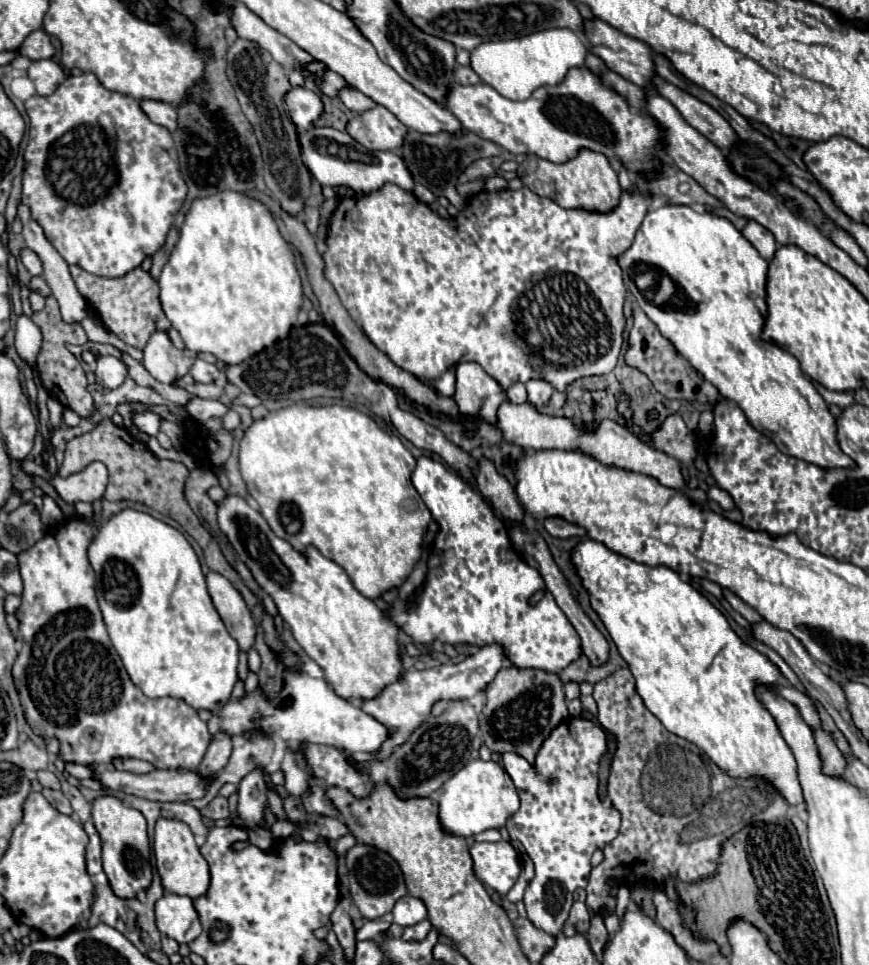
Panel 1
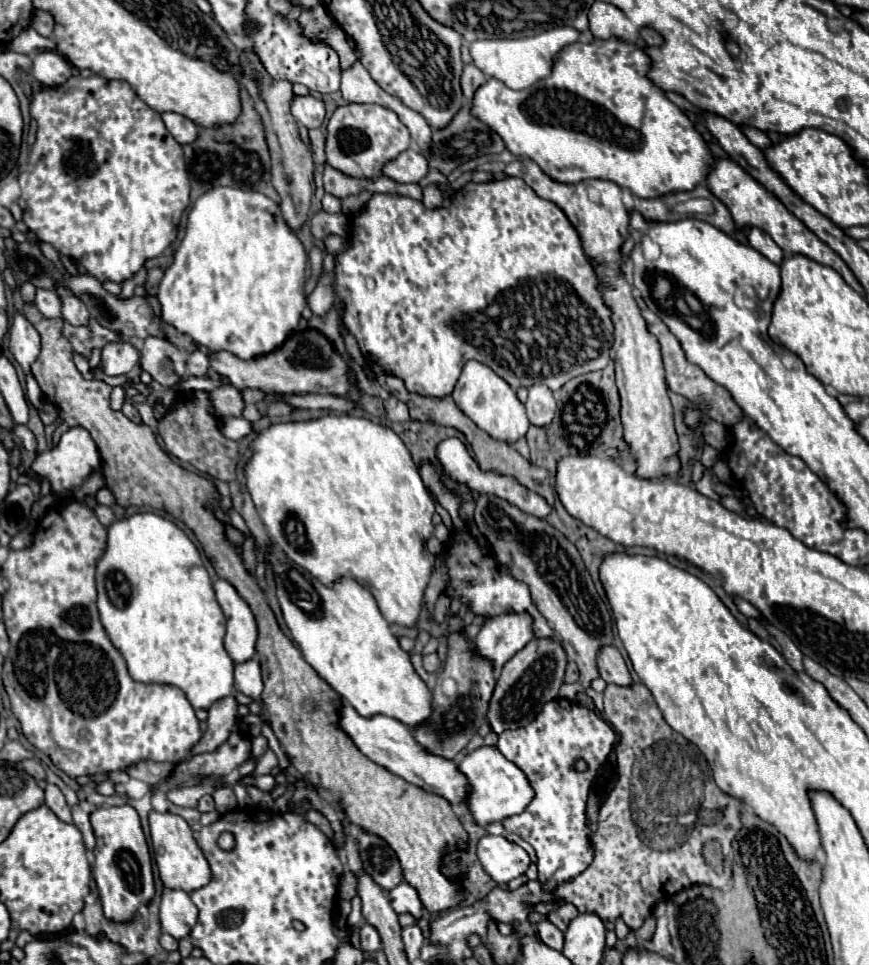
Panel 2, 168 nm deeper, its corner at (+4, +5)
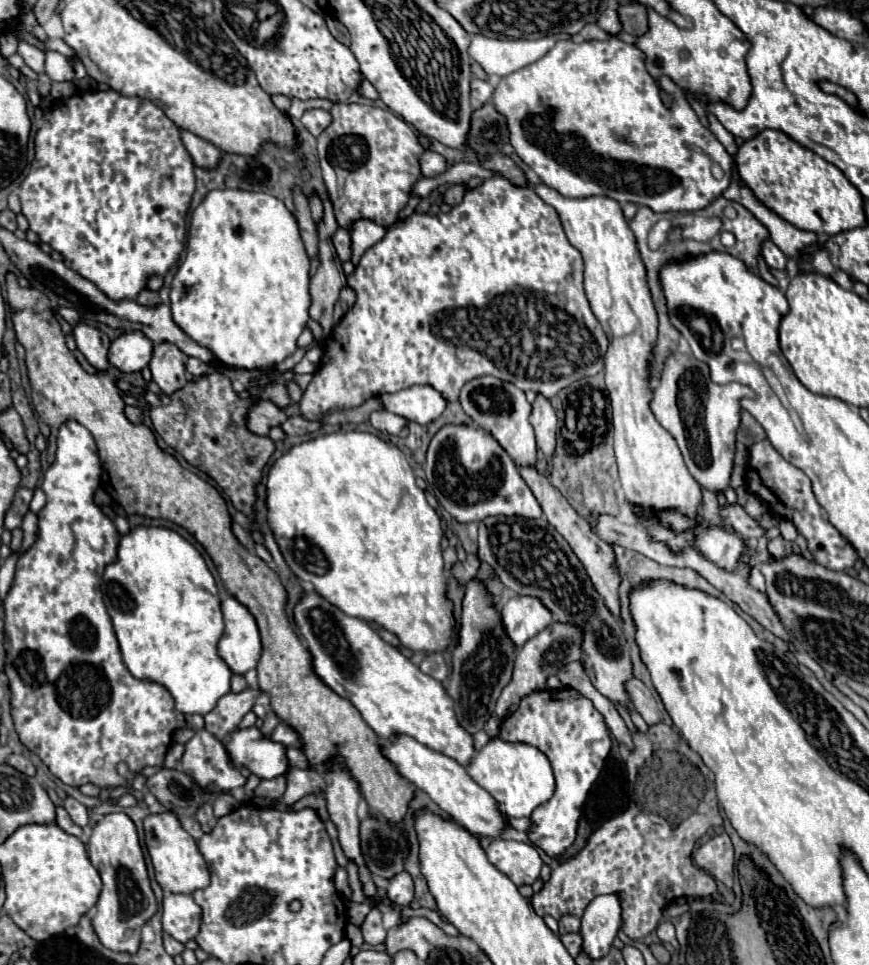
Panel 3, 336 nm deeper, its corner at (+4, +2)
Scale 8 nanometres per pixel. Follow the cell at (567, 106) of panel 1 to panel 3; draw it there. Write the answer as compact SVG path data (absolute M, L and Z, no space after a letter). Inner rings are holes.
M611 37L607 41L585 41L585 43L559 41L543 59L523 67L517 73L511 73L509 77L503 77L499 87L495 89L493 103L495 103L497 111L507 117L511 145L515 147L515 153L539 175L539 179L547 187L557 189L561 195L565 195L565 197L593 197L593 195L601 195L601 197L615 199L619 203L631 201L635 205L647 205L653 211L697 211L697 209L703 209L711 201L715 201L715 197L721 197L723 191L729 187L731 177L733 177L733 157L717 141L717 137L707 127L701 125L697 113L693 111L693 107L689 105L685 95L679 91L679 87L671 79L667 79L667 77L661 77L661 85L657 85L655 79L647 73L643 59L645 59L645 55L635 45L627 45L627 43L619 41L617 37ZM661 89L665 89L673 97L673 105L669 109L661 101ZM599 157L603 157L603 163L597 163ZM713 163L717 163L721 167L721 171L723 171L723 175L719 179L713 175ZM629 169L631 169L631 177L629 177Z

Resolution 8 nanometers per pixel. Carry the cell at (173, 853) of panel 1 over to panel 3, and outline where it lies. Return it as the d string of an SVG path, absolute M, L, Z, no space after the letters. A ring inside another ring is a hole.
M173 811L147 815L143 827L145 845L155 869L155 879L161 885L161 889L171 893L193 893L209 885L209 869L203 855L197 849L197 841L181 827L181 821Z

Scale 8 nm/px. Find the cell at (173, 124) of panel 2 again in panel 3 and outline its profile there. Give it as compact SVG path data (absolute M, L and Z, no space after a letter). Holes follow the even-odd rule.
M183 131L181 133L183 137L183 143L189 151L189 155L193 157L193 163L201 169L215 169L215 165L219 165L219 157L223 157L223 153L209 141L189 133L189 131Z

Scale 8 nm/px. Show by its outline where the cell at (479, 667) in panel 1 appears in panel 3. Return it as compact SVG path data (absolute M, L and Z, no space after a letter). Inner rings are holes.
M511 597L503 609L503 625L507 635L517 647L527 643L533 635L543 631L551 621L551 611L539 601L539 597Z

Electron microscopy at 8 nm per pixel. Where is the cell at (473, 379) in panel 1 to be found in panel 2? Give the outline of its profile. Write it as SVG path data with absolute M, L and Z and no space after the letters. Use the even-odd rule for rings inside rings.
M471 360L463 366L461 378L457 380L455 390L453 390L453 400L461 408L461 412L465 412L481 430L485 430L495 440L515 442L523 438L529 428L525 406L517 400L513 388L499 374L495 374L489 366L477 360Z

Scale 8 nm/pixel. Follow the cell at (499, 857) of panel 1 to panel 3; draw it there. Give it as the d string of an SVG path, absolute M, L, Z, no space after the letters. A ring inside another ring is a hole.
M493 839L487 847L487 857L517 887L533 885L541 875L543 859L539 857L539 853L533 845L505 841L505 839Z

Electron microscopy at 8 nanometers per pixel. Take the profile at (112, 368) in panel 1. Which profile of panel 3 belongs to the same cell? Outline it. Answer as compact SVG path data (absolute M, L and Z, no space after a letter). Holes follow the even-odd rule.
M123 333L109 349L109 361L123 373L141 371L149 365L153 353L153 343L143 337L143 333Z

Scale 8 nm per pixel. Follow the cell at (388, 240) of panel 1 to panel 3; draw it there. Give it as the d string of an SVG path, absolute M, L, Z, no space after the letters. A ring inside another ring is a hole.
M491 177L491 179L485 179L481 185L477 185L475 189L467 189L463 201L459 205L455 205L449 213L439 213L439 215L413 213L405 223L391 225L387 229L385 237L365 251L357 269L347 277L347 283L349 283L349 287L353 287L357 291L357 301L345 313L345 317L333 327L331 335L325 339L321 365L313 373L313 379L307 385L307 389L299 401L301 415L307 421L319 421L331 411L353 409L353 407L363 405L369 397L375 397L381 393L395 393L395 391L407 389L411 385L433 385L437 391L443 393L443 397L447 401L455 401L461 387L467 381L471 381L475 377L483 377L483 375L493 375L501 381L511 381L521 391L533 389L535 393L543 395L545 399L551 399L567 385L579 381L579 377L591 377L603 369L607 337L605 337L599 321L591 313L589 301L583 291L581 253L567 241L559 215L551 205L547 205L533 189L515 187L503 177Z

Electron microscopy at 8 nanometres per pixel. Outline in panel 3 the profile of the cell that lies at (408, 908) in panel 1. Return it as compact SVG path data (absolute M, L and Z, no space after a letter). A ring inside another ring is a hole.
M407 871L397 873L395 877L391 877L391 883L387 887L387 895L393 903L407 907L413 901L413 879Z

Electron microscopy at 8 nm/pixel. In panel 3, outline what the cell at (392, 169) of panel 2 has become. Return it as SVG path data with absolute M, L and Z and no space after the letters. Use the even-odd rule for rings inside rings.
M427 149L423 155L421 155L421 173L423 177L437 177L439 173L447 171L449 165L447 165L447 159L431 149Z

